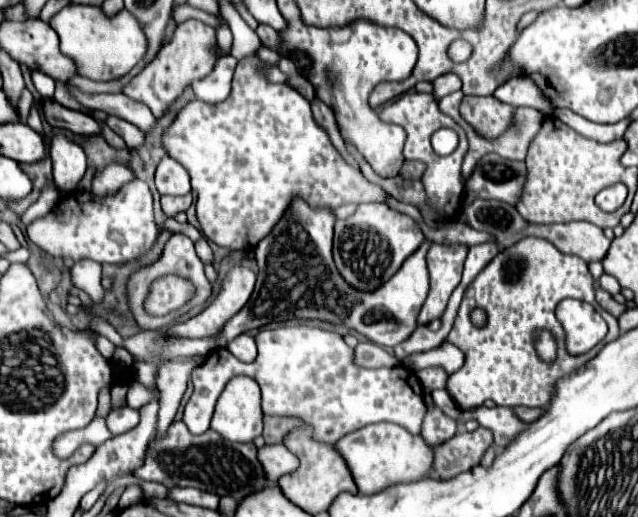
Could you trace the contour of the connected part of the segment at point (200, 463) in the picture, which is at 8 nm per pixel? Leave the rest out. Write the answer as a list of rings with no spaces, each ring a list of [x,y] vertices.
[[[183,421],[171,423],[167,435],[161,441],[151,441],[145,463],[133,471],[133,475],[145,481],[157,481],[165,487],[195,487],[219,497],[231,495],[235,501],[245,499],[257,491],[263,491],[271,483],[263,473],[263,465],[257,459],[257,447],[253,443],[223,441],[211,429],[203,435],[191,435]]]

